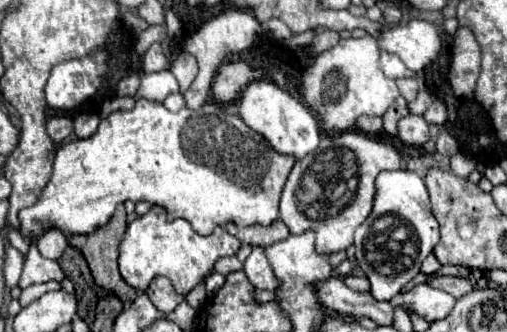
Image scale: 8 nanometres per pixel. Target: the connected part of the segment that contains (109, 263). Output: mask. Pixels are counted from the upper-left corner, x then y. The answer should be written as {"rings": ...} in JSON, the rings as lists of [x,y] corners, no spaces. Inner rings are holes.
{"rings":[[[117,205],[115,213],[113,213],[113,217],[111,217],[111,221],[109,221],[107,225],[99,227],[97,231],[93,231],[93,233],[89,233],[89,235],[71,235],[71,237],[69,237],[69,245],[77,247],[77,249],[85,255],[85,259],[87,259],[87,263],[89,263],[89,269],[91,269],[91,275],[93,275],[93,279],[95,279],[95,283],[97,283],[99,287],[103,287],[103,289],[115,293],[123,303],[131,303],[131,301],[137,297],[137,291],[123,281],[123,277],[119,275],[119,269],[117,269],[117,257],[119,257],[117,249],[119,249],[119,243],[121,243],[121,239],[123,239],[125,229],[127,229],[125,207],[123,207],[123,205]]]}

